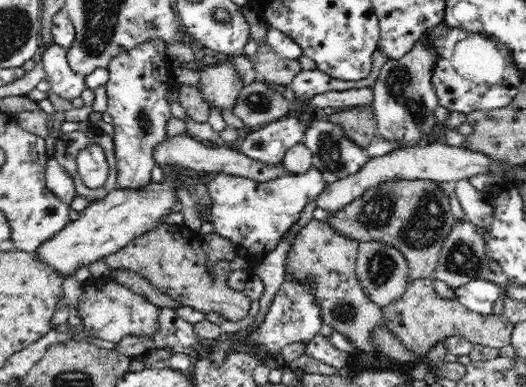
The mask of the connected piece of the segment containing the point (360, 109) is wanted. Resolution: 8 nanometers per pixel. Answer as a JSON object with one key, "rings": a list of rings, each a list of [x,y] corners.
{"rings":[[[356,106],[351,110],[333,113],[328,120],[340,125],[346,137],[363,149],[367,149],[378,134],[377,120],[371,106]]]}

